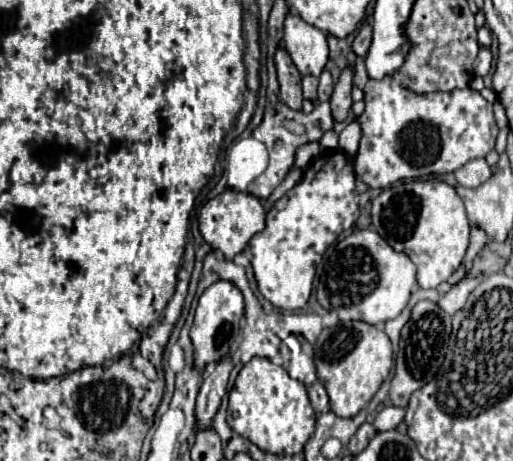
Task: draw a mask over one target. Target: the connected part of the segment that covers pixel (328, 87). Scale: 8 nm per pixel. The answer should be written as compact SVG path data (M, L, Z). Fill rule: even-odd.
M325 69L319 77L319 101L329 101L331 95L333 95L333 79L331 79L331 73Z

